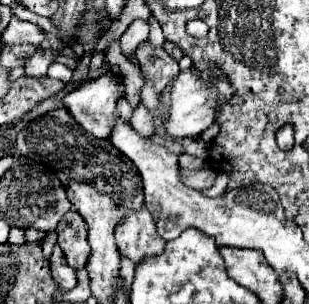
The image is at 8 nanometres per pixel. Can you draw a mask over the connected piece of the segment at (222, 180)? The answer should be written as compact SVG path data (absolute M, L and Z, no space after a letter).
M219 172L214 185L209 189L204 190L203 194L211 198L217 197L226 191L228 182L228 175L225 172Z

